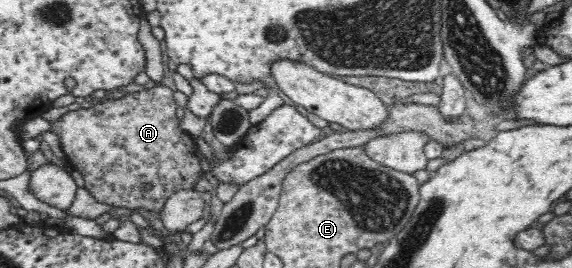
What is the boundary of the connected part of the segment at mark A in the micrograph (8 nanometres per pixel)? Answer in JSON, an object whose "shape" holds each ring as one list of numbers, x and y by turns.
{"shape":[[159,84,124,98,110,98,92,109,82,107,80,110,68,111,51,123,52,132,56,132,62,141,67,165,80,173,84,180,83,186,98,202,127,209,160,211,173,192,193,187,201,172,200,152,195,143,196,138,180,129,173,93,170,88]]}

